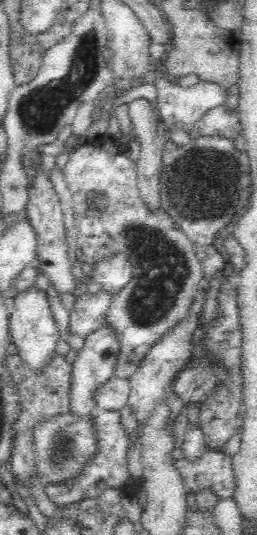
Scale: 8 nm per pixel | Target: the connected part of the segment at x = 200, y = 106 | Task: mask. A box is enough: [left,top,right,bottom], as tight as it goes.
[154,75,228,133]

